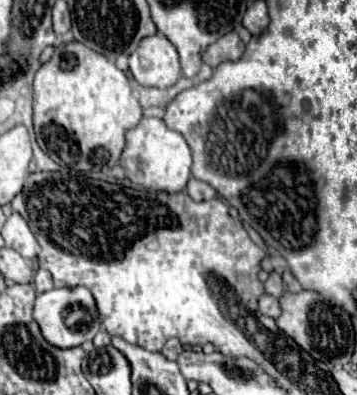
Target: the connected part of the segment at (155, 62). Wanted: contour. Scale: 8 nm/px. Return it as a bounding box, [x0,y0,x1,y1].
[129,33,181,89]

